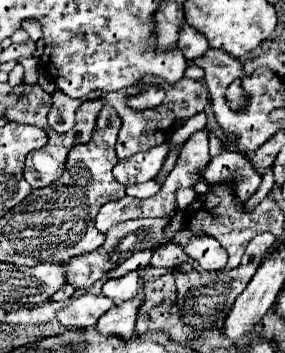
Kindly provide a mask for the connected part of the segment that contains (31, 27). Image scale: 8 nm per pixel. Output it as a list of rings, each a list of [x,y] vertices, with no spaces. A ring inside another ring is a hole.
[[[24,22],[24,30],[30,34],[30,38],[34,40],[34,44],[36,44],[36,56],[38,54],[42,54],[42,50],[40,48],[44,48],[44,44],[42,44],[42,36],[40,36],[40,24],[36,24],[36,22]]]

